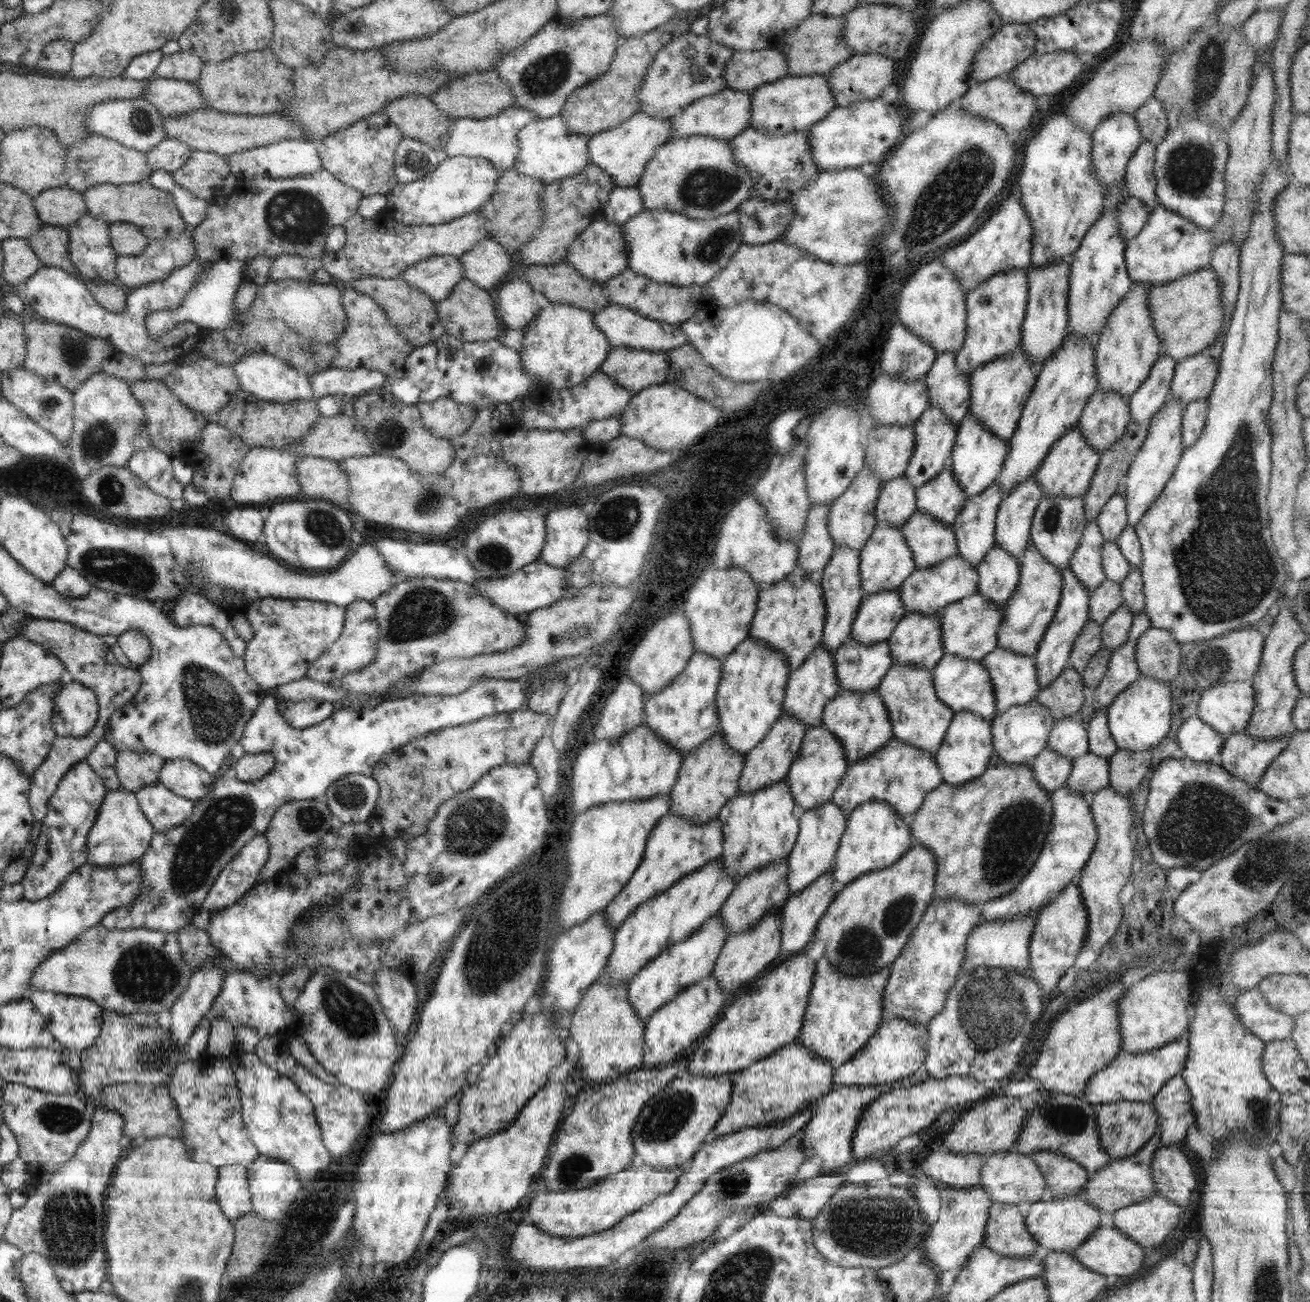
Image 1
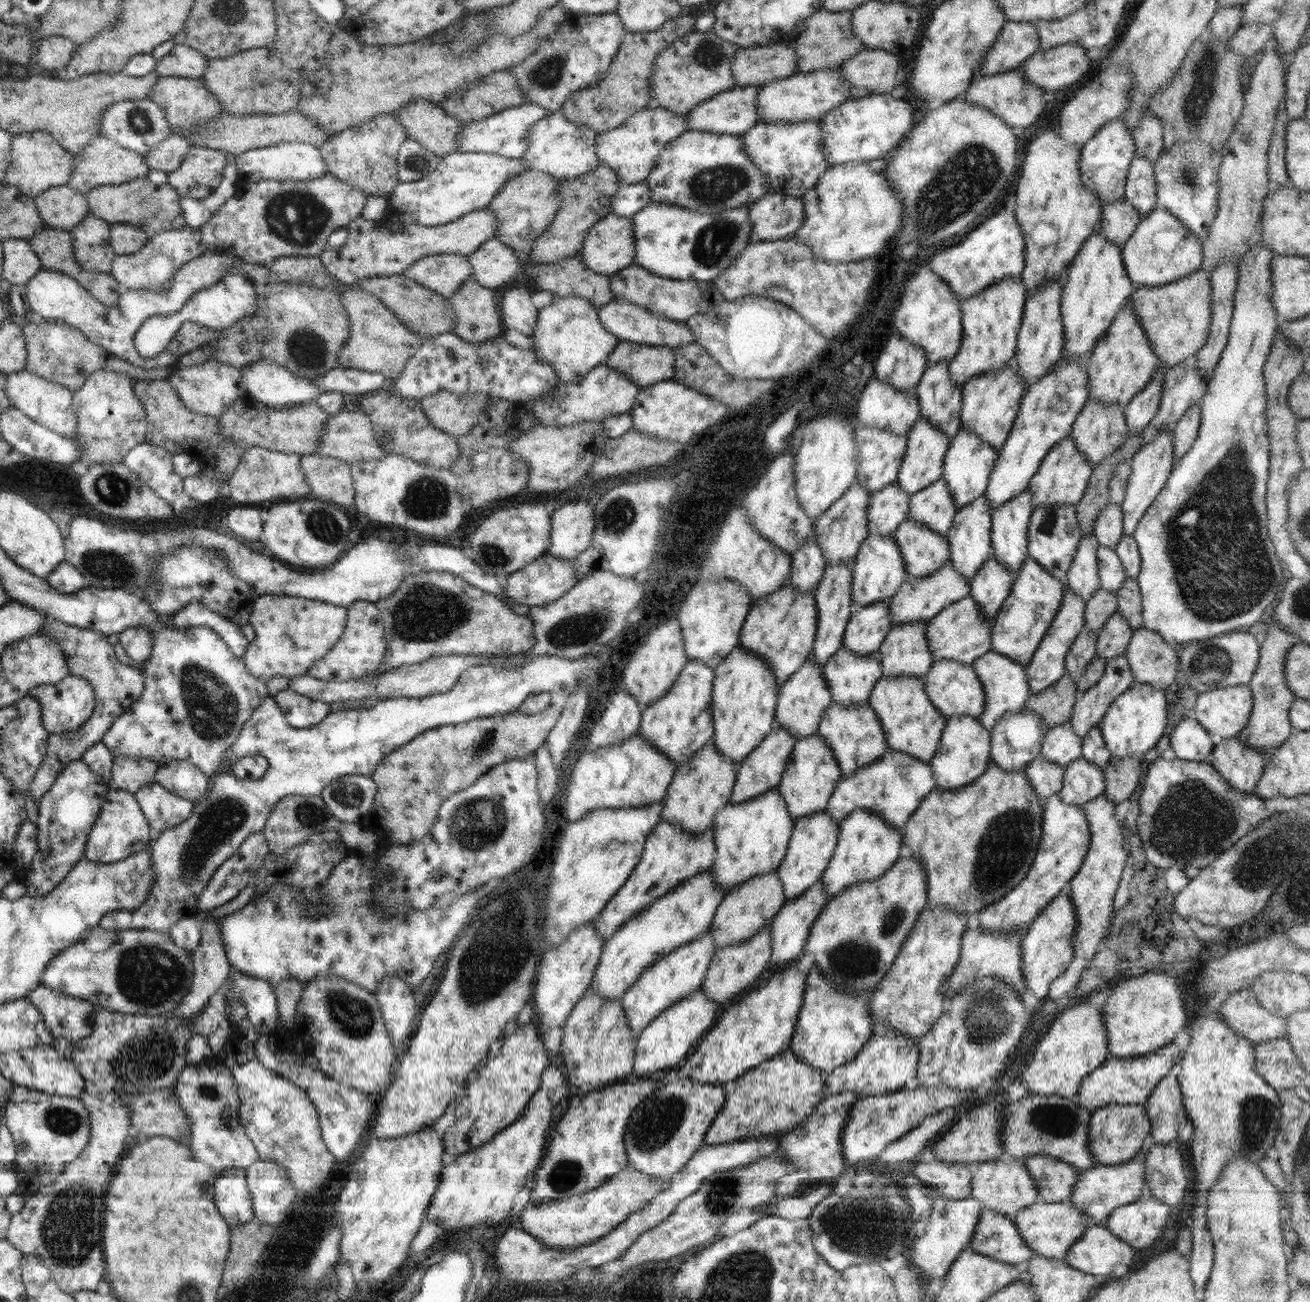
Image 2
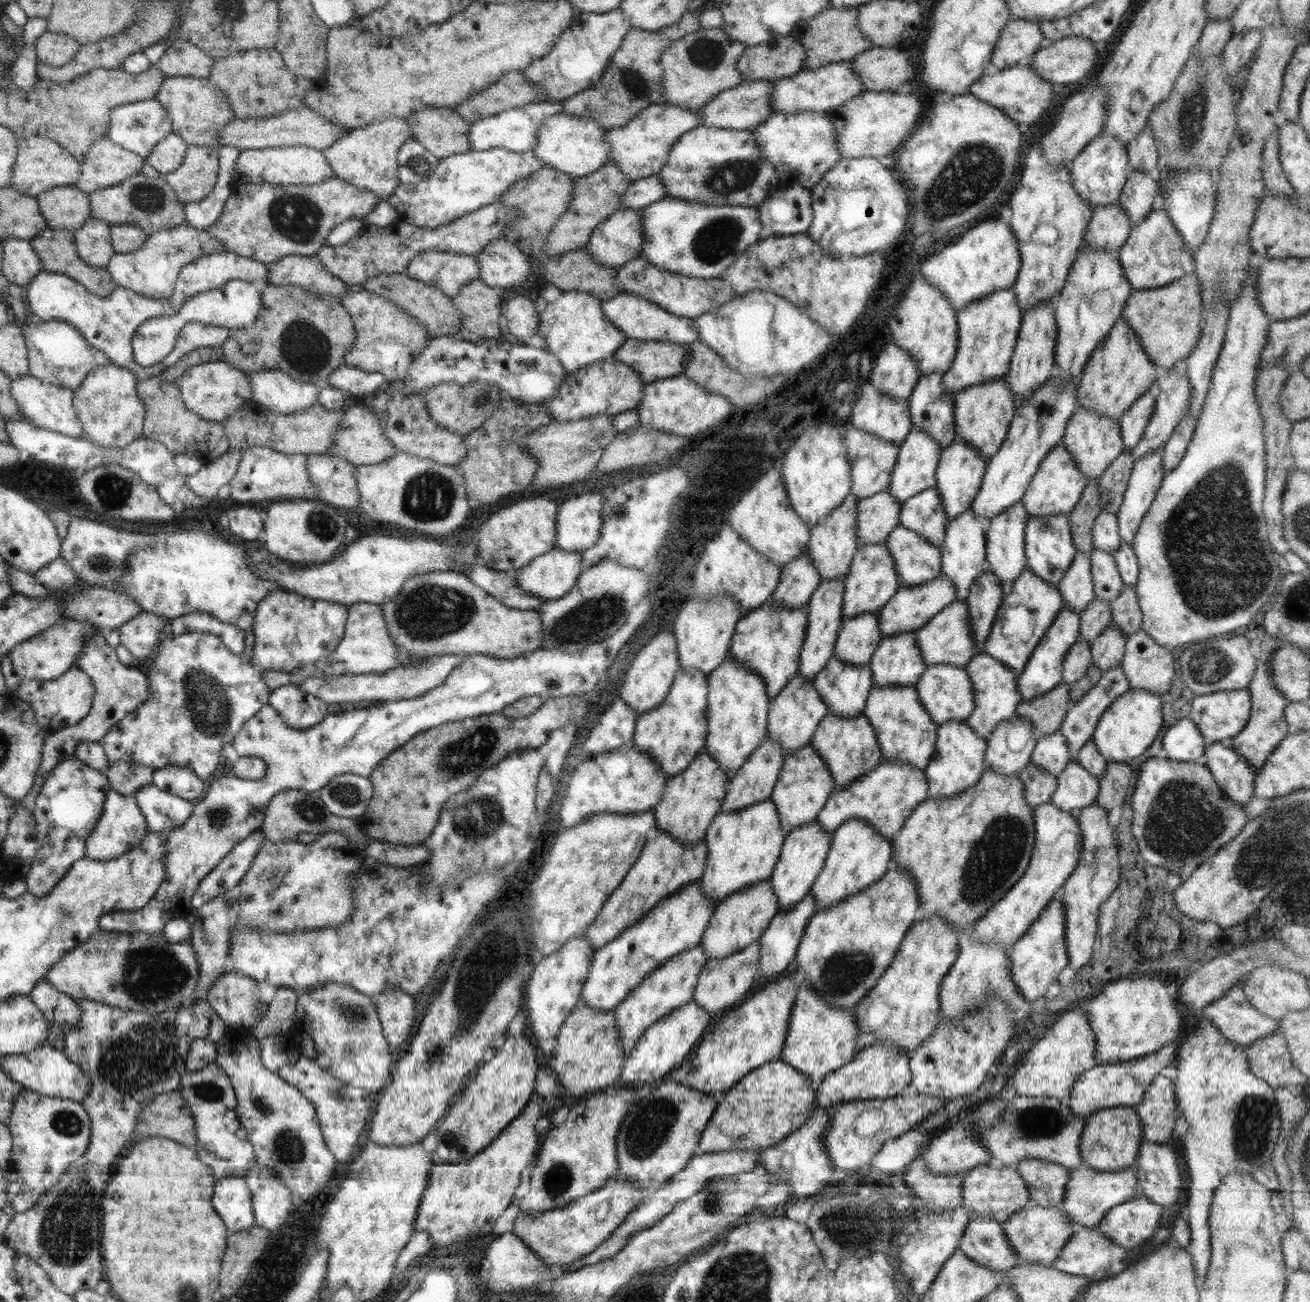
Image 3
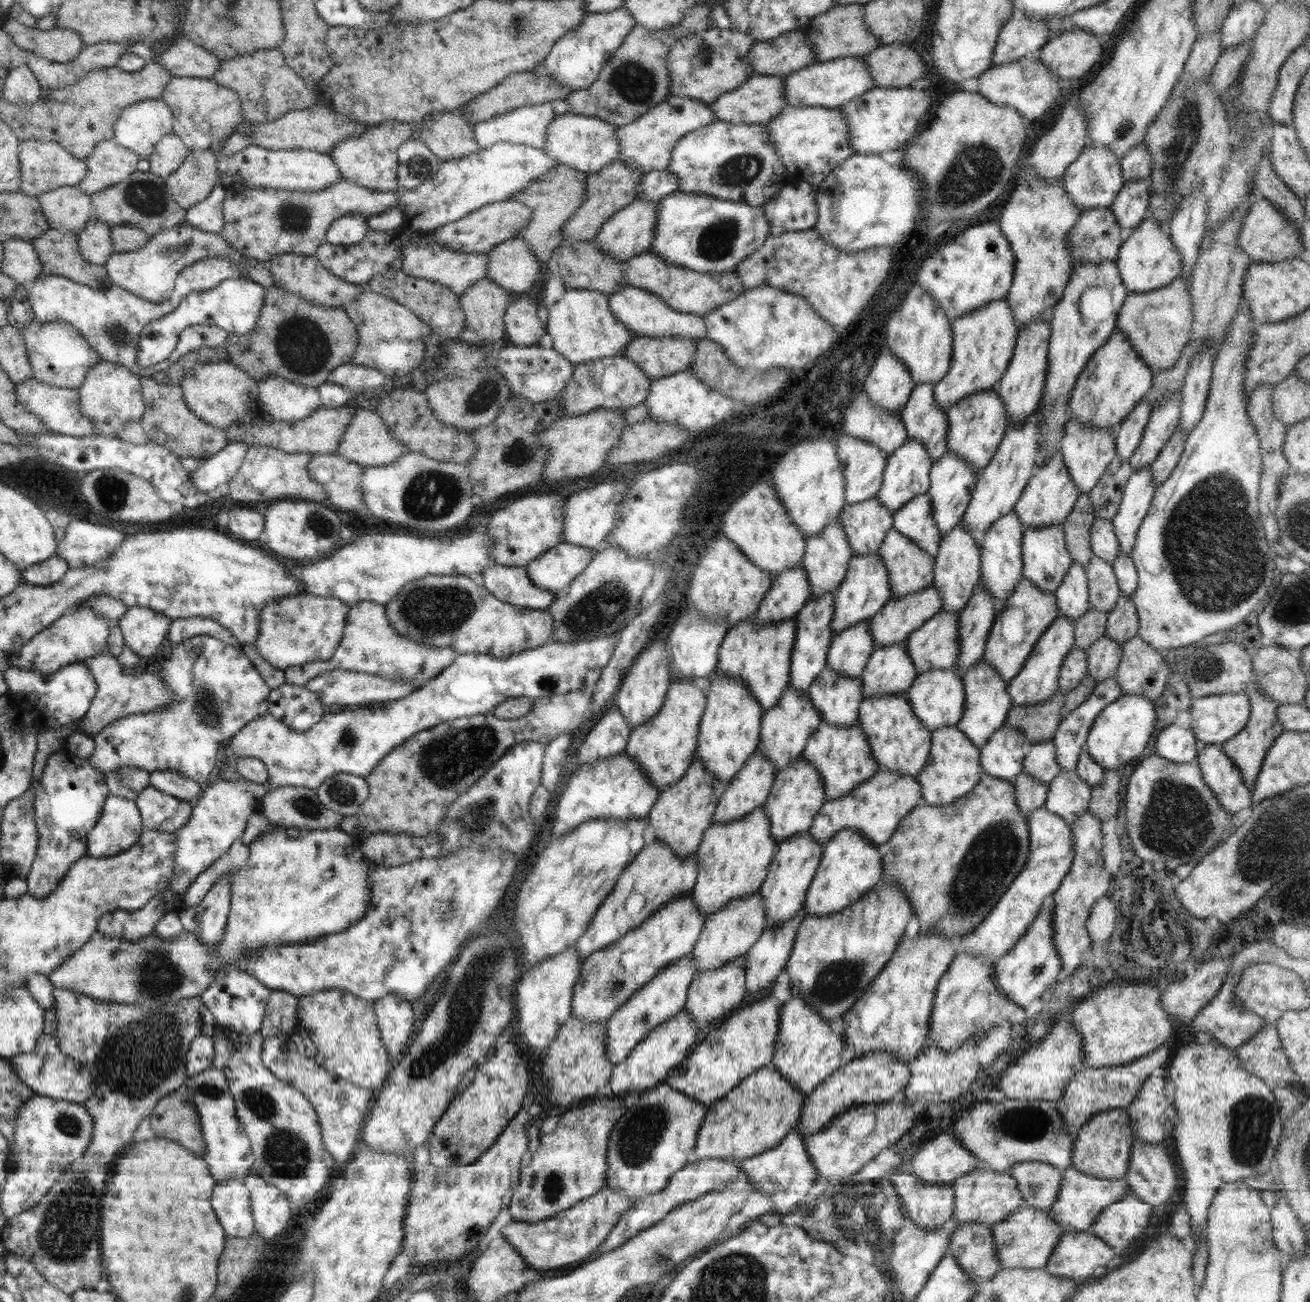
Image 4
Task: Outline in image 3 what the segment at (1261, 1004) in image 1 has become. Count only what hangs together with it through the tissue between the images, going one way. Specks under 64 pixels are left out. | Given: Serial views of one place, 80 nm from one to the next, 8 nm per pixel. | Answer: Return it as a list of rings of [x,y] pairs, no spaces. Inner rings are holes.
[[[1236,983],[1227,990],[1219,999],[1214,999],[1209,1005],[1202,1009],[1201,1022],[1211,1022],[1222,1035],[1232,1043],[1242,1046],[1252,1044],[1261,1038],[1276,1034],[1279,1030],[1279,1021],[1262,1014],[1252,1006],[1243,991],[1243,984]]]

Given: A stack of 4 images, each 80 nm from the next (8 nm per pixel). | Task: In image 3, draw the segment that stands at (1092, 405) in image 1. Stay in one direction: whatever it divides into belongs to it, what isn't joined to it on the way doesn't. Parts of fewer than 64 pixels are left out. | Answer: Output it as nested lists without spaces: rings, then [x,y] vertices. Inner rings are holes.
[[[1078,407],[1072,414],[1066,425],[1064,436],[1061,440],[1066,450],[1073,456],[1077,467],[1089,479],[1097,478],[1110,466],[1111,462],[1122,452],[1124,445],[1122,442],[1119,418],[1101,416],[1093,410],[1086,410]]]

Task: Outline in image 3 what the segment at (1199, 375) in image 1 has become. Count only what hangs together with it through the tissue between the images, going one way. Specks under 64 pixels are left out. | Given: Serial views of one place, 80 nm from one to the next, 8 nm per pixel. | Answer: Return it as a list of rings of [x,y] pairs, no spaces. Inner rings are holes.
[[[1172,369],[1161,371],[1157,382],[1160,394],[1140,442],[1130,452],[1134,459],[1163,446],[1189,412],[1191,386],[1186,373],[1179,374]]]

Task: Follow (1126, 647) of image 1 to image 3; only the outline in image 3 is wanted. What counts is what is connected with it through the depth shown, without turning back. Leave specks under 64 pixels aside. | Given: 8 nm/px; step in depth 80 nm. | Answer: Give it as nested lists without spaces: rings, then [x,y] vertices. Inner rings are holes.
[[[1119,662],[1114,668],[1107,670],[1098,679],[1098,682],[1082,699],[1076,701],[1076,703],[1071,704],[1068,708],[1066,716],[1064,717],[1063,723],[1059,728],[1059,731],[1067,738],[1071,760],[1077,760],[1077,754],[1080,749],[1092,739],[1092,735],[1096,730],[1096,725],[1102,716],[1102,713],[1112,705],[1122,694],[1125,694],[1130,690],[1131,686],[1124,674],[1121,667],[1121,662]]]

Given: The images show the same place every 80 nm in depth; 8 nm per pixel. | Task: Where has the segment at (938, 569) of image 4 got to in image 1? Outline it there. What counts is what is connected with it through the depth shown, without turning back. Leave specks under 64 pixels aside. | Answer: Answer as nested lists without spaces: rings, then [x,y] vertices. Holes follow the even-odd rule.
[[[993,483],[964,503],[952,525],[957,540],[957,553],[966,562],[977,566],[996,545],[995,520],[998,505],[1005,496],[1005,492]]]

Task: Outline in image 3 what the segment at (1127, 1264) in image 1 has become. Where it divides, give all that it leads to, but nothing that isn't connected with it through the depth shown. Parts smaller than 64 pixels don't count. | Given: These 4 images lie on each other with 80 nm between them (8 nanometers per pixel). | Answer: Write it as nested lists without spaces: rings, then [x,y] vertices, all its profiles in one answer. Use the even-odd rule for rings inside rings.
[[[1074,1223],[1071,1229],[1072,1236],[1052,1264],[1056,1270],[1090,1278],[1097,1270],[1108,1272],[1114,1260],[1124,1261],[1128,1249],[1112,1242],[1097,1227]]]

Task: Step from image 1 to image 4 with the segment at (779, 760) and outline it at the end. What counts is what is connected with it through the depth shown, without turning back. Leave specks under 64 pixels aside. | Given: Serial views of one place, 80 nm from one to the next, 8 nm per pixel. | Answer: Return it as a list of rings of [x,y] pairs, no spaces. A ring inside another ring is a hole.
[[[763,752],[748,757],[745,765],[731,778],[716,805],[712,822],[734,821],[763,806],[773,785],[777,769]]]

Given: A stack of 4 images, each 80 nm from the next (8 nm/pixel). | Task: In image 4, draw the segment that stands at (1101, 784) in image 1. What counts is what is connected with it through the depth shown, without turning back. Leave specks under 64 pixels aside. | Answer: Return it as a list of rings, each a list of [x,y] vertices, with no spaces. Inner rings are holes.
[[[1076,770],[1060,772],[1049,782],[1044,806],[1068,824],[1088,811],[1093,787],[1080,780]]]

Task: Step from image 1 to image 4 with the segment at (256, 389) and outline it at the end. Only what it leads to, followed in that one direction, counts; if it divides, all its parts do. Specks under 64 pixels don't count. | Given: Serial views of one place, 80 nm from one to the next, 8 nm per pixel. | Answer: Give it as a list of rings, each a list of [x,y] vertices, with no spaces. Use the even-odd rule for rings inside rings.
[[[281,376],[257,382],[259,407],[278,420],[304,420],[321,407],[317,387],[290,382]]]

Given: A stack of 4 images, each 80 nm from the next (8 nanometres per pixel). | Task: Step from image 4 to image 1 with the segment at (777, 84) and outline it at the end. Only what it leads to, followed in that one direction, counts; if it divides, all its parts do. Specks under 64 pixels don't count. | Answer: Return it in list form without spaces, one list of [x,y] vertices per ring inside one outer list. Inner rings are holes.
[[[724,89],[712,97],[702,97],[682,109],[680,115],[672,118],[670,141],[688,136],[706,136],[730,142],[737,134],[749,127],[750,123],[750,92],[738,92]]]

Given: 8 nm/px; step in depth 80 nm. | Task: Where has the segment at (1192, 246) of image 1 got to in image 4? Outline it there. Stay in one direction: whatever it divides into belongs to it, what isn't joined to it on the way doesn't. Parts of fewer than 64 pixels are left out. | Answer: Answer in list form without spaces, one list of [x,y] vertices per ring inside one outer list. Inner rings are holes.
[[[1154,219],[1143,221],[1134,229],[1134,232],[1119,248],[1115,263],[1129,293],[1148,292],[1162,288],[1182,274],[1183,270],[1183,264],[1179,259],[1175,244],[1170,240],[1169,232],[1162,231],[1160,223]]]

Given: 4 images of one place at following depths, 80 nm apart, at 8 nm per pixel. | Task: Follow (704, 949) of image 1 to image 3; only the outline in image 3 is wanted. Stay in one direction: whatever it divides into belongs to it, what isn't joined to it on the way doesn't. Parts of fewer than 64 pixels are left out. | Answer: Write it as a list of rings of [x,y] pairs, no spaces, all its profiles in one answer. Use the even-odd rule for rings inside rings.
[[[701,942],[694,948],[690,948],[669,958],[656,970],[653,970],[626,998],[613,1010],[615,1014],[617,1031],[620,1035],[620,1045],[626,1051],[626,1055],[634,1049],[638,1039],[644,1035],[644,1031],[657,1020],[670,1014],[679,1006],[684,1006],[693,1000],[693,992],[698,980],[698,973],[702,970],[709,956],[705,953]]]

